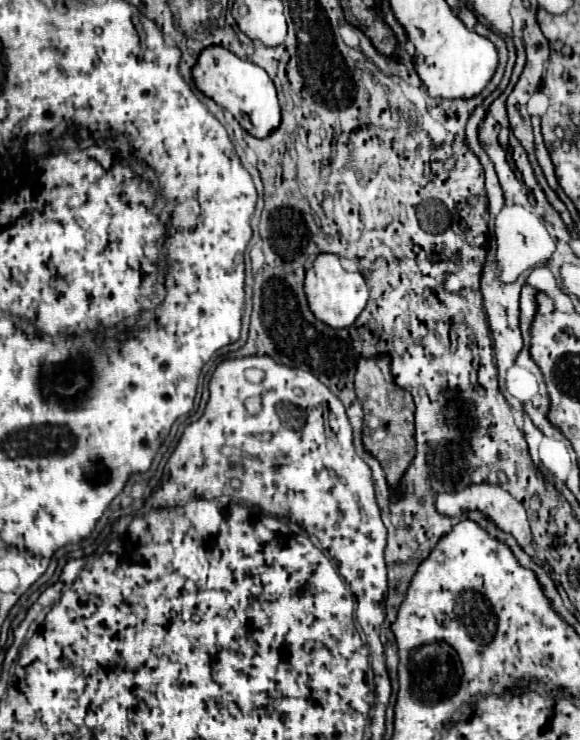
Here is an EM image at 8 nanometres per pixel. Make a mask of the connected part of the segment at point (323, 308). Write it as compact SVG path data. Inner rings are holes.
M318 254L312 268L306 270L304 292L310 304L310 310L318 320L332 328L348 328L360 316L368 302L368 288L360 272L346 272L334 254Z

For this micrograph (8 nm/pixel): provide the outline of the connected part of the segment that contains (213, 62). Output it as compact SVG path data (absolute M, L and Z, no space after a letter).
M206 48L206 52L198 56L198 64L194 64L194 84L218 106L226 108L240 122L240 126L256 138L266 138L274 128L280 126L280 104L274 82L266 70L250 60L238 58L226 48Z

